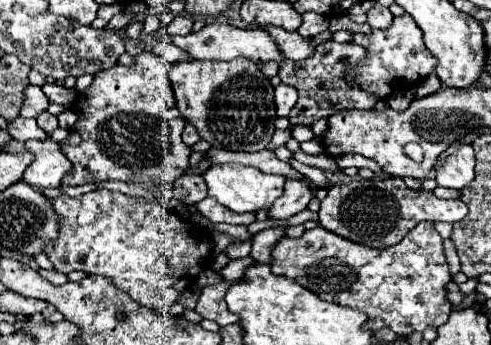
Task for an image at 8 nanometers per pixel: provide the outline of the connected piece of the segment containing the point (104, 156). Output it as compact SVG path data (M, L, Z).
M143 51L143 53L139 53L137 57L135 57L135 65L131 65L131 67L125 67L125 65L117 65L117 67L113 67L113 69L109 69L109 71L99 71L97 75L95 75L95 81L93 81L93 85L87 89L87 91L83 91L83 93L79 93L77 97L79 99L75 99L75 103L71 105L71 109L77 113L77 123L69 129L69 137L65 139L65 141L61 141L59 145L61 145L61 151L63 151L63 155L71 161L71 165L73 165L73 169L63 177L63 181L61 183L65 183L65 185L83 185L83 183L91 183L91 181L109 181L109 179L119 179L119 181L127 181L127 183L137 183L137 181L143 181L143 183L161 183L161 177L155 177L155 175L147 175L147 169L149 167L171 167L171 173L173 173L173 169L181 169L181 173L189 167L189 155L193 153L193 149L191 147L187 147L183 141L181 141L181 133L183 133L183 129L185 129L185 117L179 113L179 109L177 109L177 105L175 105L175 93L173 93L173 87L171 87L171 81L169 81L169 69L171 69L171 65L165 61L165 59L161 59L159 55L155 55L155 53L151 53L151 51Z

